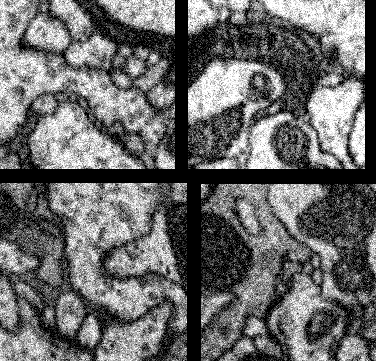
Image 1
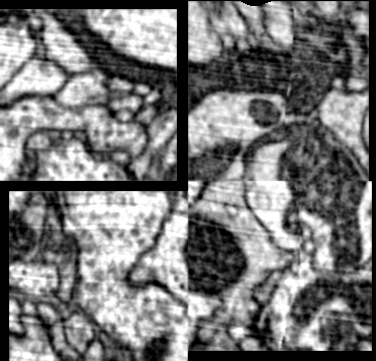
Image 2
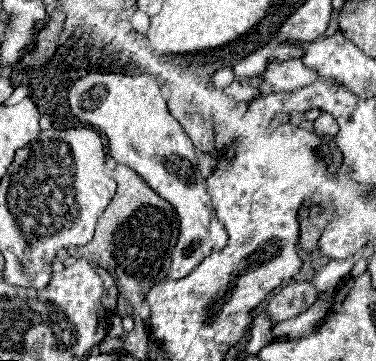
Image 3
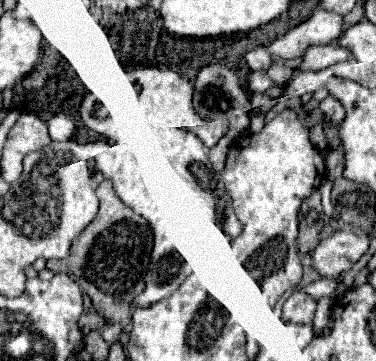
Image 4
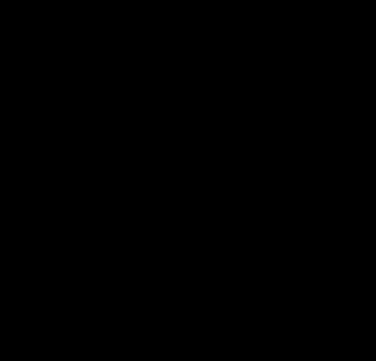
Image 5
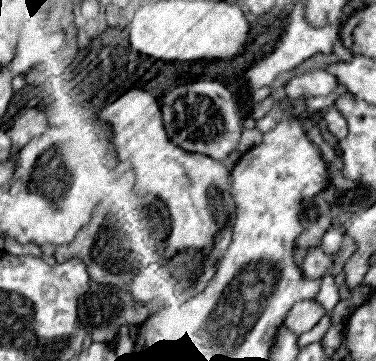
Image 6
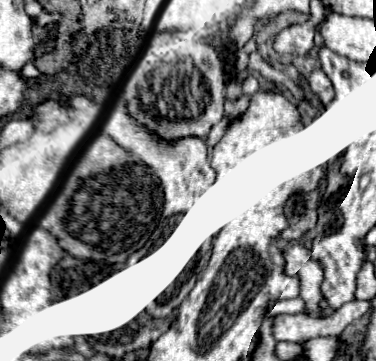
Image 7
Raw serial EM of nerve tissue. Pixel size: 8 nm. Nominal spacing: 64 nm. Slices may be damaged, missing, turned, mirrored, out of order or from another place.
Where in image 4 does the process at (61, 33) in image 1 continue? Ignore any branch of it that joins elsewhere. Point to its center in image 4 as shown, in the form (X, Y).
(373, 49)

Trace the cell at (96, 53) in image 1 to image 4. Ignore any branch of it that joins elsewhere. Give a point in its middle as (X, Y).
(316, 58)

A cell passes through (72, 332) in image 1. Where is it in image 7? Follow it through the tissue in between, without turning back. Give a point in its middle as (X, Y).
(298, 327)

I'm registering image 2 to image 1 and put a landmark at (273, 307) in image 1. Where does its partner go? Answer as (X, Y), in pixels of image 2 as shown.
(259, 311)

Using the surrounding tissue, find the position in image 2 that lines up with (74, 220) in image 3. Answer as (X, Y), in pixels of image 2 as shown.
(292, 226)

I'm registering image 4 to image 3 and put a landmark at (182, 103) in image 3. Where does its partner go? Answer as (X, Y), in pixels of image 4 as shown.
(215, 93)

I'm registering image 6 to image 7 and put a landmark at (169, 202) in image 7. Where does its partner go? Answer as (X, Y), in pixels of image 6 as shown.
(172, 238)

